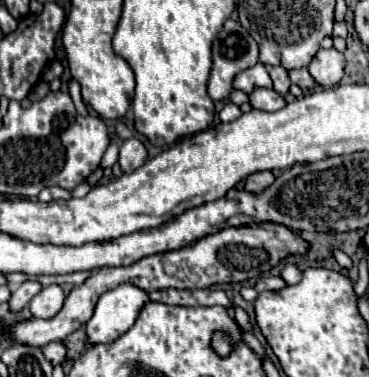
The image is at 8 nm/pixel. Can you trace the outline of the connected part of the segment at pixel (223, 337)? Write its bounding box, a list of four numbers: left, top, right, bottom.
[211,331,233,357]

